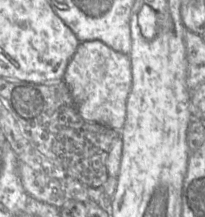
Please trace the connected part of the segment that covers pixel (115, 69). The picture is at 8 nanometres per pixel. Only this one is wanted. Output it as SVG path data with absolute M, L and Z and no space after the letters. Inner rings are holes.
M98 40L82 42L66 68L63 81L85 121L104 125L115 131L122 130L126 119L127 98L132 87L129 55L116 52Z

